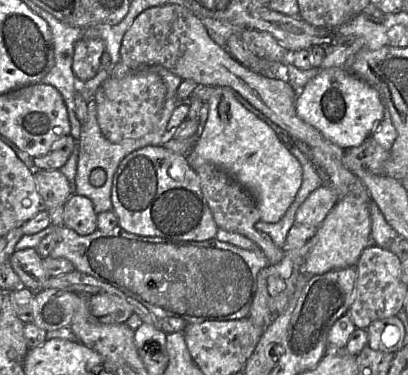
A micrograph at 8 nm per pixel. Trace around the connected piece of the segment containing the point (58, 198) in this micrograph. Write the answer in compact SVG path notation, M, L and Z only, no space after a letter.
M40 170L34 174L37 190L42 200L42 208L53 209L63 206L73 194L73 186L58 170Z

